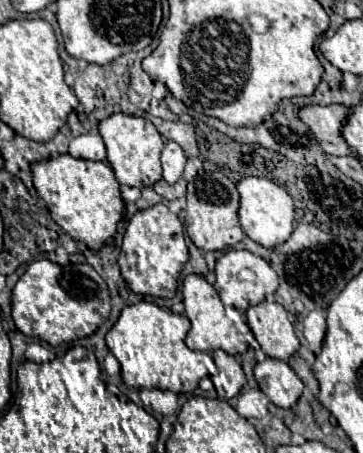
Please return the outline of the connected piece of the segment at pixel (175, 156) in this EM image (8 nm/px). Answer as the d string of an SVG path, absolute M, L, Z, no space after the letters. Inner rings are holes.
M166 142L162 150L162 168L164 168L164 180L168 184L176 184L184 172L186 164L186 154L176 142Z

